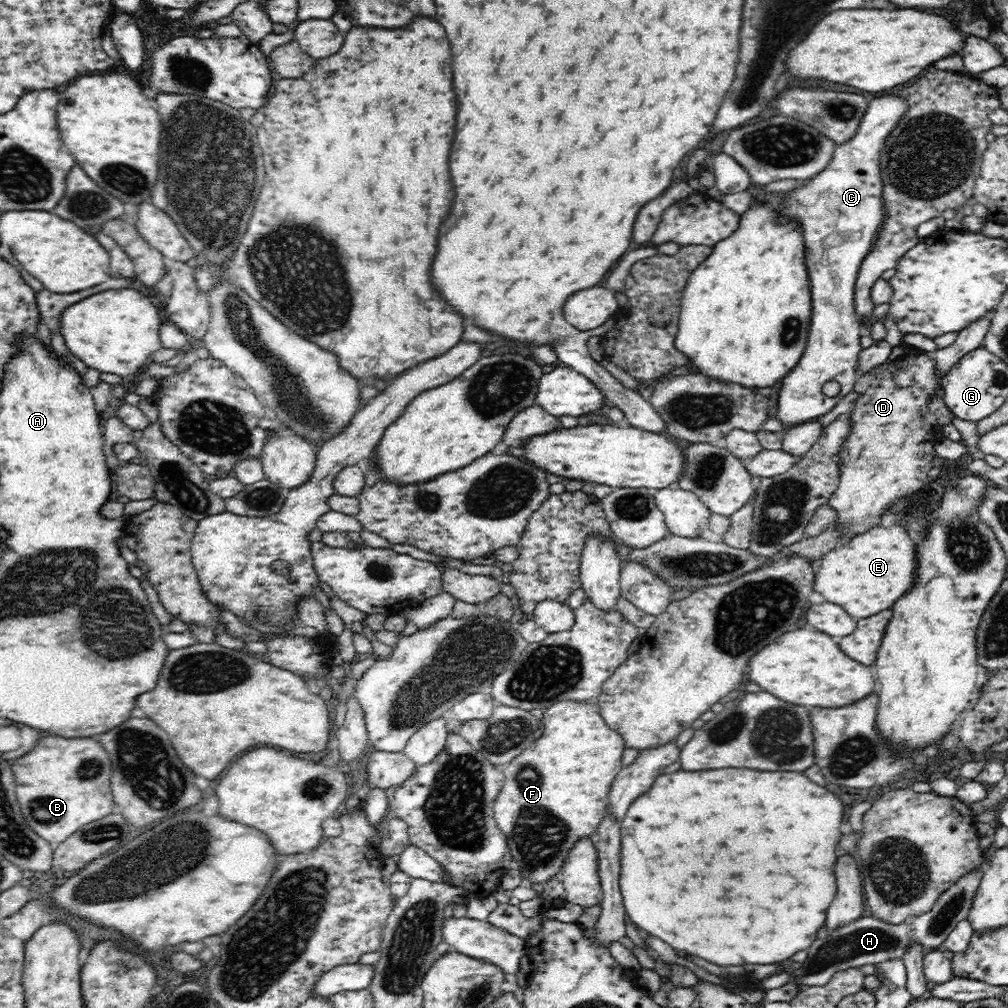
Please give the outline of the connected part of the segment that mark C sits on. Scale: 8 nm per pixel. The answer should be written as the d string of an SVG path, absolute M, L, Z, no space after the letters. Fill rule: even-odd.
M882 96L882 98L874 98L874 100L870 100L868 110L866 110L866 113L862 117L858 130L853 134L853 137L850 138L848 142L835 146L833 159L829 162L828 166L826 166L826 169L810 178L810 180L807 180L808 184L806 184L806 186L804 186L804 184L797 185L791 190L784 192L780 202L775 204L775 206L770 206L774 209L774 221L776 221L776 223L794 221L794 223L802 229L802 240L804 240L804 244L806 244L806 250L804 250L804 265L806 265L806 273L808 273L808 287L810 287L811 318L806 348L804 354L800 357L798 364L781 380L782 388L779 392L777 417L785 424L786 428L788 426L794 426L794 424L800 424L800 422L806 422L806 420L812 418L820 418L822 414L826 414L826 412L828 412L831 408L834 408L834 406L836 406L843 397L853 390L854 385L856 384L858 377L857 366L859 354L863 348L861 345L861 322L855 308L855 286L862 261L865 261L865 258L873 251L875 242L877 241L877 238L881 233L881 228L885 223L885 216L887 215L887 212L885 211L885 199L883 198L883 181L881 178L882 148L885 146L888 135L896 126L899 118L902 118L902 115L906 113L906 110L906 102L900 98L896 98L896 96ZM830 380L834 380L834 382L838 382L838 384L840 384L840 391L834 397L828 397L822 393L822 386L824 386L826 382L830 382Z

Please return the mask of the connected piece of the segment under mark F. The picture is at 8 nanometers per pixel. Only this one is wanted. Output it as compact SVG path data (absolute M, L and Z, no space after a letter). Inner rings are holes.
M567 700L557 702L546 710L542 720L544 722L542 738L538 738L536 744L532 744L532 746L523 750L502 771L505 779L503 780L500 793L497 795L493 806L494 818L500 829L502 829L502 832L506 835L510 854L514 860L514 866L519 869L520 876L522 876L522 884L527 884L528 886L531 886L531 884L545 884L553 876L559 877L565 865L565 860L569 857L573 846L584 837L590 838L590 836L597 832L598 826L600 826L602 819L606 816L606 796L610 793L610 786L612 786L614 776L618 774L618 771L622 767L622 753L625 749L624 739L606 724L602 715L598 713L596 702L588 703L588 701L576 702Z

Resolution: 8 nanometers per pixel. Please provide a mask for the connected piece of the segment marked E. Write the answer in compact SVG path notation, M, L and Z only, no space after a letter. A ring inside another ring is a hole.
M897 525L891 528L876 526L874 529L862 536L852 538L850 542L838 546L837 549L826 554L822 558L822 566L816 574L814 589L818 591L828 602L841 606L855 619L874 616L882 610L892 608L893 604L902 598L914 584L916 584L918 548L910 539L907 530Z

